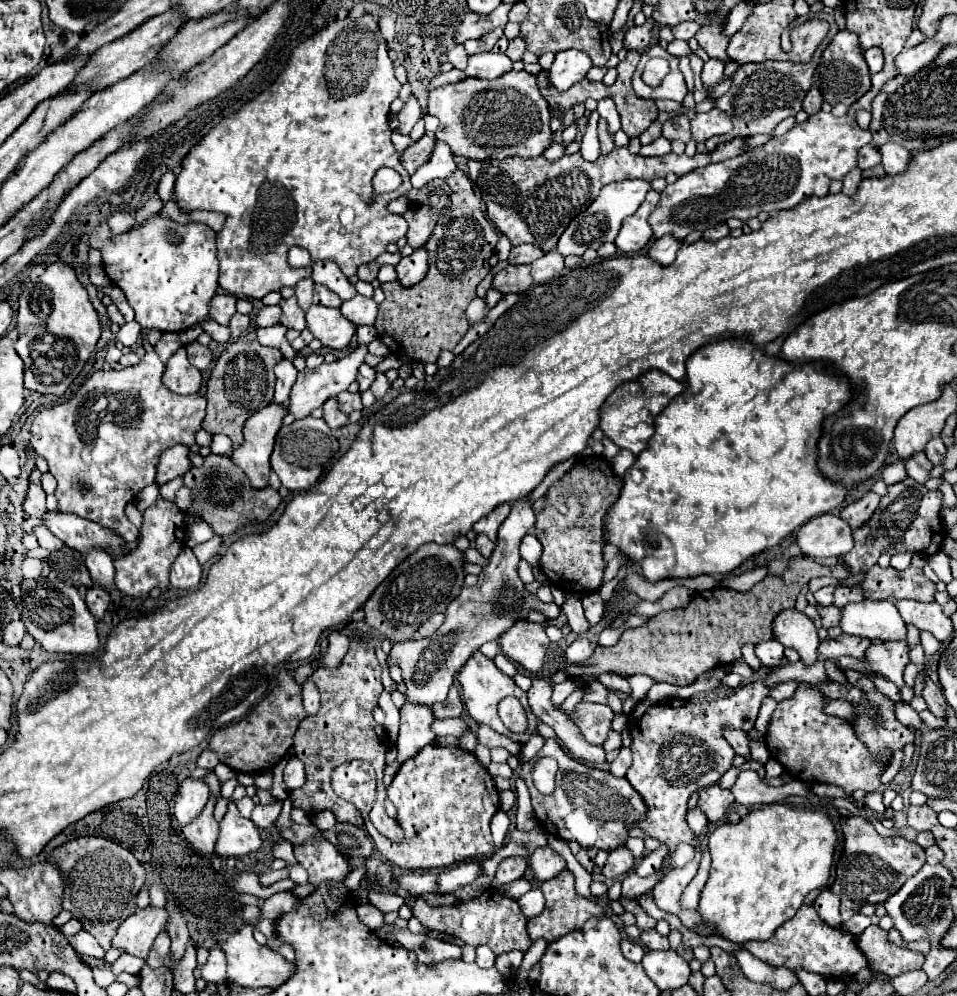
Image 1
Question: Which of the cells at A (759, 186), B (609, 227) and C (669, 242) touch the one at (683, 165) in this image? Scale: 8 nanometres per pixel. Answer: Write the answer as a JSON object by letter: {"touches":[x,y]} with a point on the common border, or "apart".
{"A":{"touches":[708,164]},"B":{"touches":[595,198]},"C":"apart"}

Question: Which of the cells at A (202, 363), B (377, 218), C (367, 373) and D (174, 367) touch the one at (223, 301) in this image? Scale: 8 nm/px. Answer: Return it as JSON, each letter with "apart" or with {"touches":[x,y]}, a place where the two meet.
{"A":"apart","B":{"touches":[229,293]},"C":"apart","D":"apart"}

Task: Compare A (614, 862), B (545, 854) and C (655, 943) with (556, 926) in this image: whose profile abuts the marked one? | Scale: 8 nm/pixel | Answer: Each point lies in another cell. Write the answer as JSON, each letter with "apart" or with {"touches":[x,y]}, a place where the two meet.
{"A":"apart","B":{"touches":[553,877]},"C":"apart"}

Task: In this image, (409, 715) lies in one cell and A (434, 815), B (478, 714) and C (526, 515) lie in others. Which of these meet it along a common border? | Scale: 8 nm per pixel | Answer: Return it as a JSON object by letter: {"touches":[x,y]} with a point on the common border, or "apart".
{"A":{"touches":[418,752]},"B":"apart","C":{"touches":[418,704]}}

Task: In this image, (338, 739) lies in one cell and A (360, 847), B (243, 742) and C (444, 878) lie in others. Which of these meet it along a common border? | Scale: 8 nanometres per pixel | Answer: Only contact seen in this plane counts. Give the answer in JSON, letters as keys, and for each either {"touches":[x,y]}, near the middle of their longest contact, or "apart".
{"A":{"touches":[351,824]},"B":{"touches":[295,731]},"C":"apart"}

